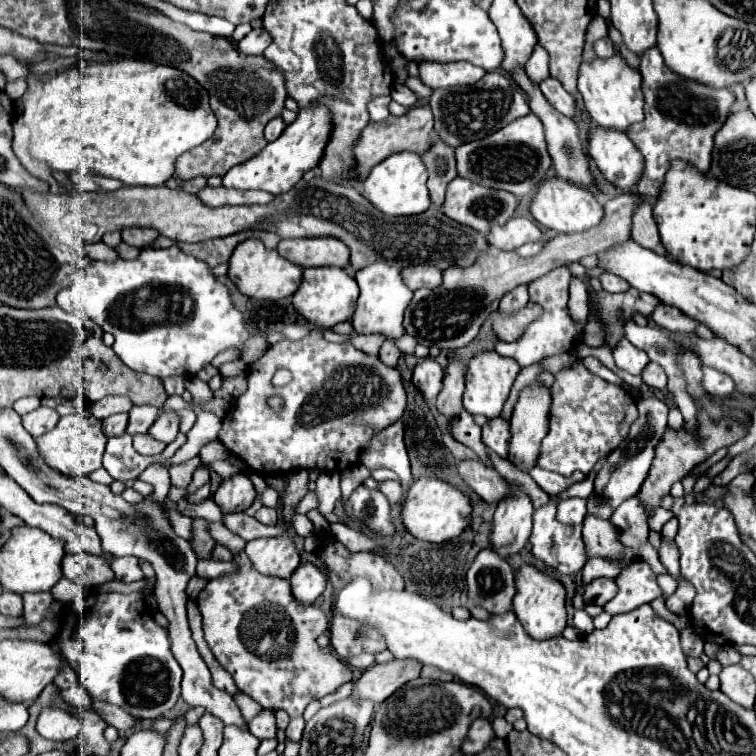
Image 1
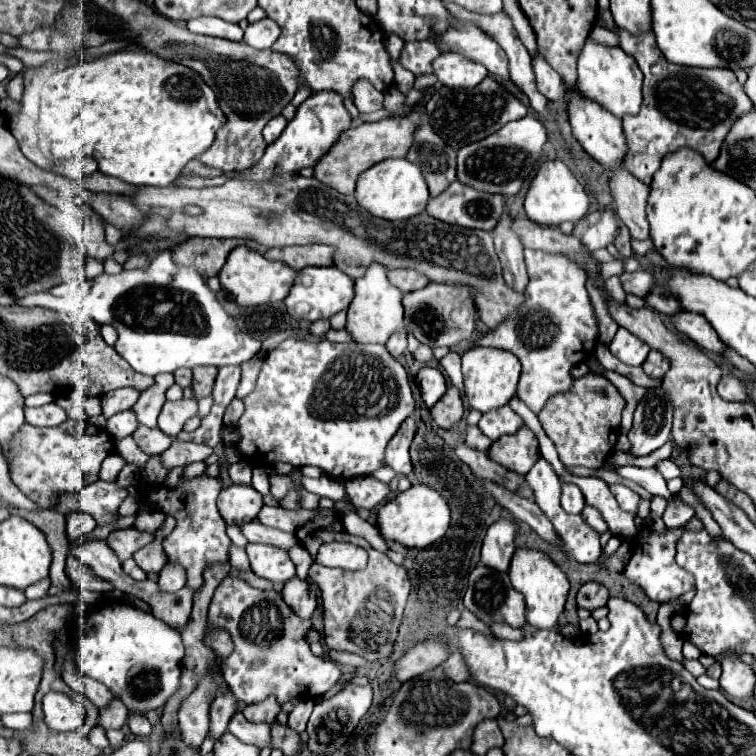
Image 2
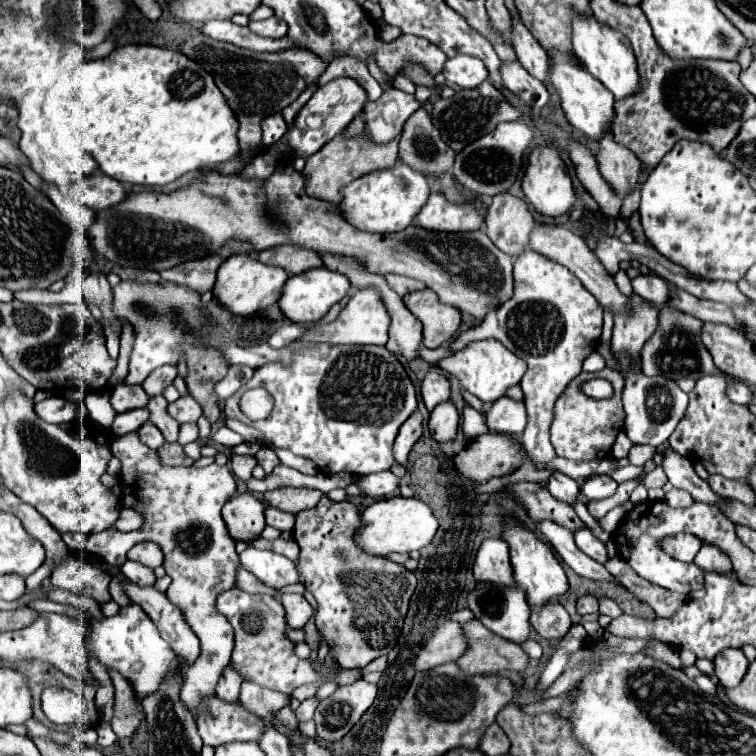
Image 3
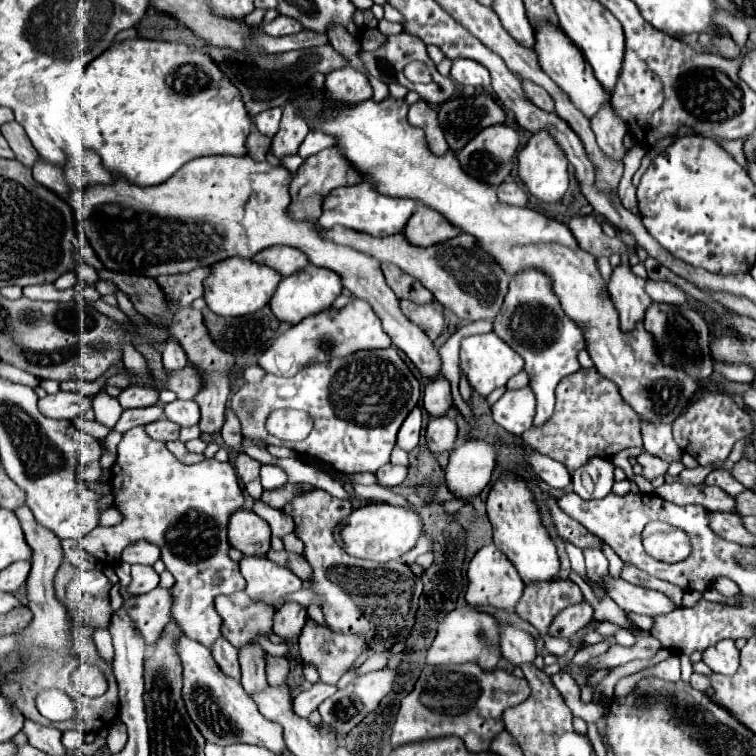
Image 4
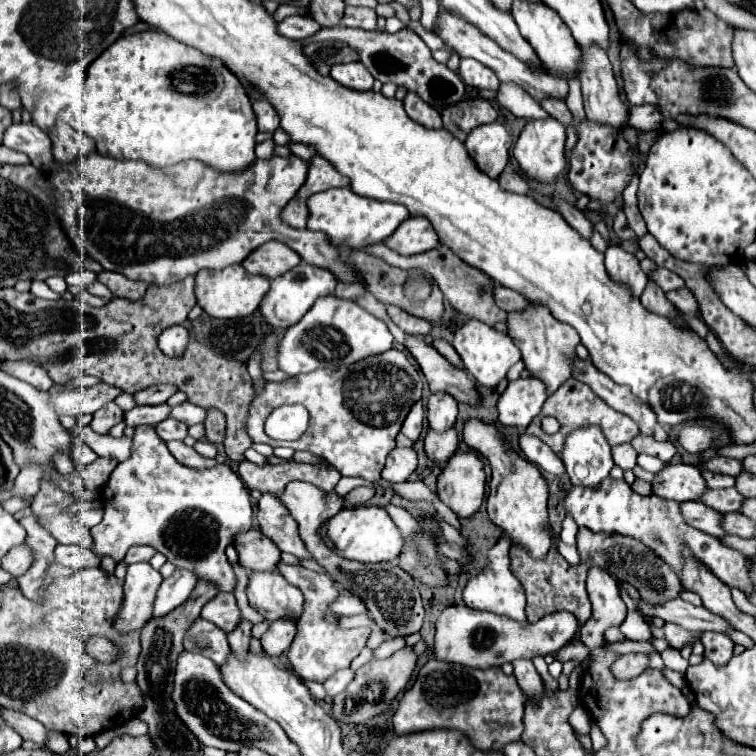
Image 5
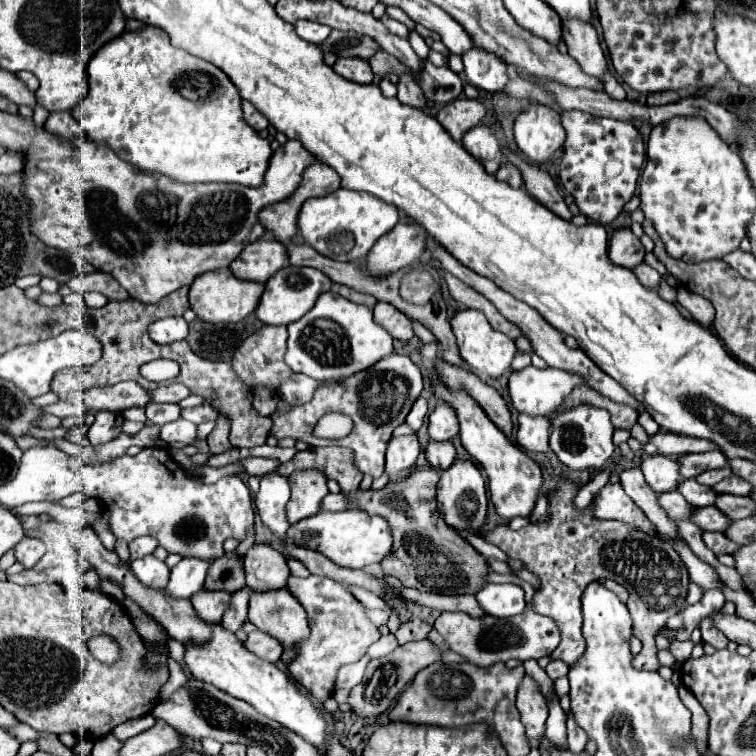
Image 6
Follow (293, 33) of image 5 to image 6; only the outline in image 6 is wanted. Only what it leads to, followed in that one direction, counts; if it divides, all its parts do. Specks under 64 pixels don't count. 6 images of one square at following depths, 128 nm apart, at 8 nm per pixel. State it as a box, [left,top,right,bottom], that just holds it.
[296,20,332,44]

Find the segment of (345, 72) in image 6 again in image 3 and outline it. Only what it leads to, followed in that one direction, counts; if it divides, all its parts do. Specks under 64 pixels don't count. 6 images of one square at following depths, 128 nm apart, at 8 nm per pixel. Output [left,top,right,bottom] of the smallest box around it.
[288,76,366,158]

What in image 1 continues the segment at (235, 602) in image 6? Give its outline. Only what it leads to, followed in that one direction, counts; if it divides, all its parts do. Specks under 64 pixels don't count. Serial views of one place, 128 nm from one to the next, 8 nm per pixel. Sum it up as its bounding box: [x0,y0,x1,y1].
[248,708,276,740]

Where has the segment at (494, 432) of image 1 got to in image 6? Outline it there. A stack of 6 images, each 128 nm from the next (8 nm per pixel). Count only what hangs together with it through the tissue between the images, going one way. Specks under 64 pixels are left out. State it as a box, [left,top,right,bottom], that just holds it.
[508,366,584,416]

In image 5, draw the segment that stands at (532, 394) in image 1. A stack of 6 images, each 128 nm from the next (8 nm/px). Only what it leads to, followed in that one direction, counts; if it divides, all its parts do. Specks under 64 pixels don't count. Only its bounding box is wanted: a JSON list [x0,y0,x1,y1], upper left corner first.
[438,452,486,518]

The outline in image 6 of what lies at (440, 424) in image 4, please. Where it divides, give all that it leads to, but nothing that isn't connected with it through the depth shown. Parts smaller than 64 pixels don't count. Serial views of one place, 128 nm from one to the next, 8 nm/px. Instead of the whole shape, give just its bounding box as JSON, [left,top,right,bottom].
[426,442,456,472]

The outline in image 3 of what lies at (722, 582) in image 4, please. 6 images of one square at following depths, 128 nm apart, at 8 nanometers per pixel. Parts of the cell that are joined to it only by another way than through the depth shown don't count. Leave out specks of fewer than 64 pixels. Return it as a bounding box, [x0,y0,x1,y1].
[694,546,732,574]

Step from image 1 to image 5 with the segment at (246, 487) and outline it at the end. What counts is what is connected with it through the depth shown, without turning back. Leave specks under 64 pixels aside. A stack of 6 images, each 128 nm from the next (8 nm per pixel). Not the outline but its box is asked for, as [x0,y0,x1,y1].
[234,530,280,572]

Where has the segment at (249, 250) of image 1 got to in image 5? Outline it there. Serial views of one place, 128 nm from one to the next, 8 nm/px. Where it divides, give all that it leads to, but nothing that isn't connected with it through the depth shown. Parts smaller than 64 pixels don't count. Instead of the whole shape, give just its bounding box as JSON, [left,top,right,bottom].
[196,264,270,318]

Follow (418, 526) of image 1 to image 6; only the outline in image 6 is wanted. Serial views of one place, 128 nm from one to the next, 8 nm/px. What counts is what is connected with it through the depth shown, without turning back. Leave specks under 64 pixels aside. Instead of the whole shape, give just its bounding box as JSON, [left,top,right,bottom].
[288,510,392,568]

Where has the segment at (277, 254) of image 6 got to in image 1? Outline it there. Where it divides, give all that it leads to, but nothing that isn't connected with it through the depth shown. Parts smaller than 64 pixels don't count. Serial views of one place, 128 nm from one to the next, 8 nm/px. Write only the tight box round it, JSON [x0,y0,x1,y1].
[278,238,348,268]

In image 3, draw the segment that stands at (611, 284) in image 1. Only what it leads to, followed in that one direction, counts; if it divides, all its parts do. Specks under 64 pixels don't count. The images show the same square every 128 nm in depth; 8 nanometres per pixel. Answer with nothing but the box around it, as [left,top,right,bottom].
[632,274,672,306]

